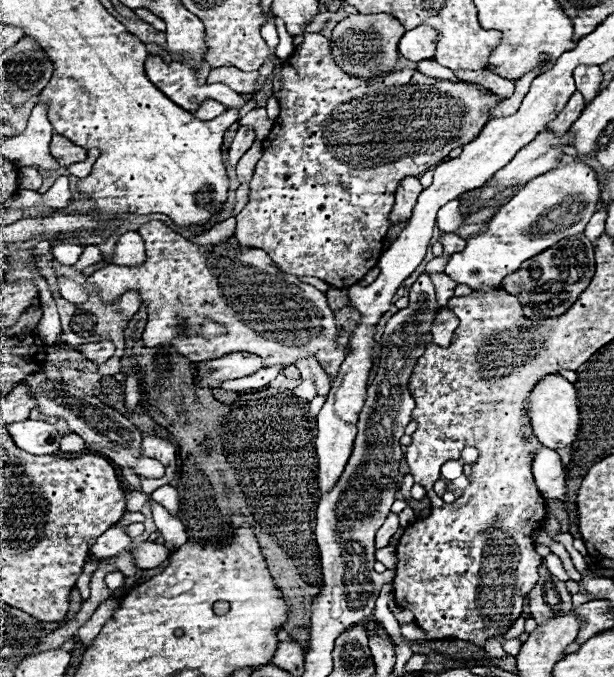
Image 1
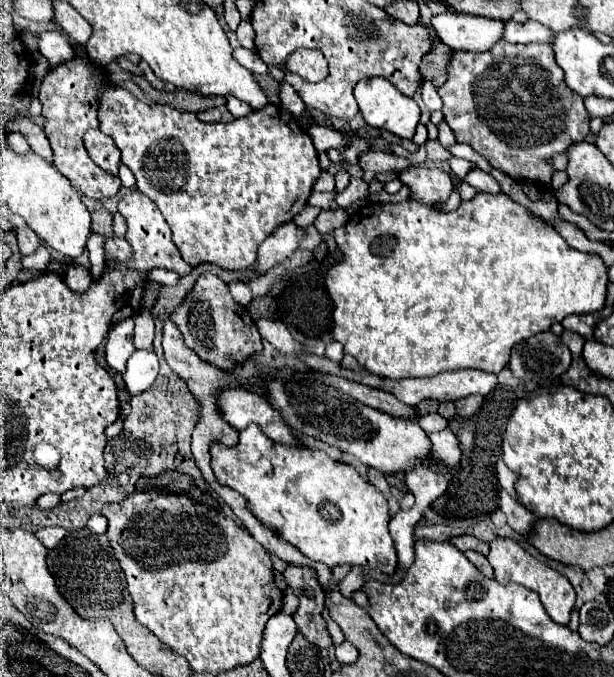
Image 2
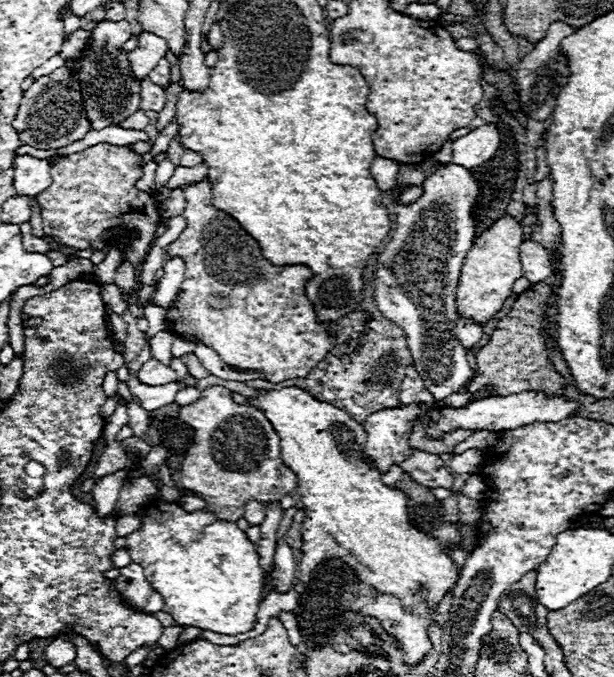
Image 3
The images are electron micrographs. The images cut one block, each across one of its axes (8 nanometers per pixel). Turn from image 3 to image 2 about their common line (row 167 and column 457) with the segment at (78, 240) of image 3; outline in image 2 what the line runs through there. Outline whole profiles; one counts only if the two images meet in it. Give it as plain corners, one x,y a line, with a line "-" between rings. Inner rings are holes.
500,40
492,50
482,54
464,50
454,52
448,80
438,92
444,100
444,120
456,134
456,140
472,146
494,168
502,170
510,178
528,178
536,184
546,184
552,176
548,158
562,154
572,142
582,142
590,132
590,116
584,108
584,100
564,84
564,72
560,72
560,66
556,64
550,44
510,44

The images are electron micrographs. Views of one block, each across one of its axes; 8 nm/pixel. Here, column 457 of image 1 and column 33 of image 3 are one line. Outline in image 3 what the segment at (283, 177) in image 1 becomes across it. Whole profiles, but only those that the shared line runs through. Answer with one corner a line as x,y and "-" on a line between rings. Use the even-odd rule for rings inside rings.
60,66
52,74
36,78
34,84
22,94
20,110
12,126
20,134
22,144
38,148
38,150
56,150
76,140
82,140
84,134
92,130
92,126
84,112
80,82
72,74
72,70
68,66

